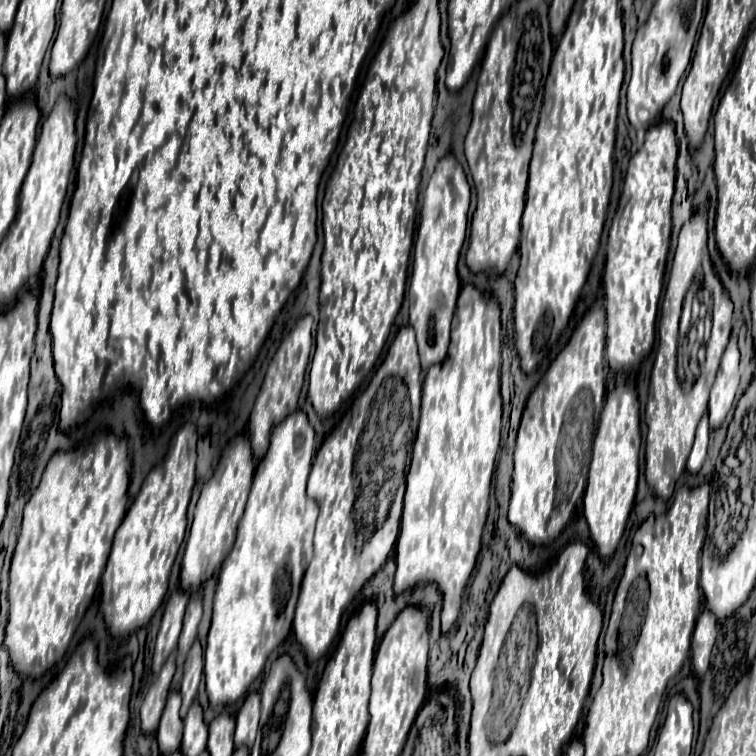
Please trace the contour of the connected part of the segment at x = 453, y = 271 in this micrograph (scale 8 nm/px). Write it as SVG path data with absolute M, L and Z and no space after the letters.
M448 154L438 162L436 172L430 178L430 184L424 192L410 278L410 324L416 330L420 362L424 372L432 364L442 362L448 352L450 322L456 306L456 296L460 292L457 264L466 236L468 206L470 206L470 184L466 180L464 168L456 162L452 154Z

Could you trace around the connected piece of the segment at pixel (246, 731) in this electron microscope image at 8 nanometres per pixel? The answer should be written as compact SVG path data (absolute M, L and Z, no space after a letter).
M252 692L248 694L244 706L236 716L236 748L240 746L252 748L258 732L258 720L260 720L260 694Z

